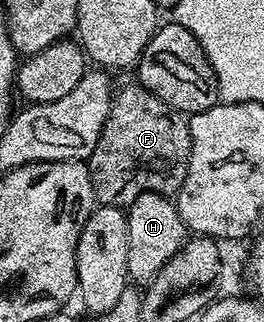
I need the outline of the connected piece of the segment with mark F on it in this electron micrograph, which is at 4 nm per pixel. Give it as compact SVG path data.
M139 84L115 91L98 144L86 160L97 203L128 207L143 194L175 195L182 188L192 151L188 118Z

